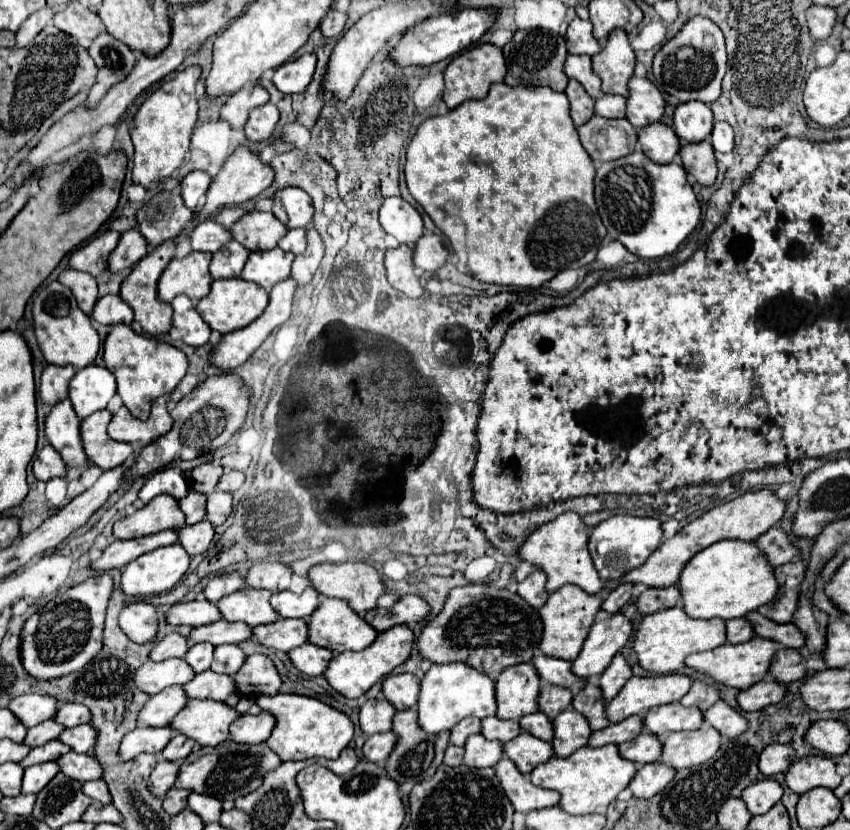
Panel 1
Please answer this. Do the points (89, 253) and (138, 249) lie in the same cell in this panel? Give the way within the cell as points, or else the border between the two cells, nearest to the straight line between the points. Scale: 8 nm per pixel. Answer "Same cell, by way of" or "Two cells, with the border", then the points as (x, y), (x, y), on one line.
Two cells, with the border (107, 270), (109, 255), (111, 254), (111, 251), (113, 251), (113, 249), (115, 249), (115, 247), (119, 244), (119, 239), (121, 238), (122, 234)

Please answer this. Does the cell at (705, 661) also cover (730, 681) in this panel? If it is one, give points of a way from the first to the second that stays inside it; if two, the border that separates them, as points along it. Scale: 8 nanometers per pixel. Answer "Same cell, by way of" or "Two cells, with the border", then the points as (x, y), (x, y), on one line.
Same cell, by way of (720, 670)

